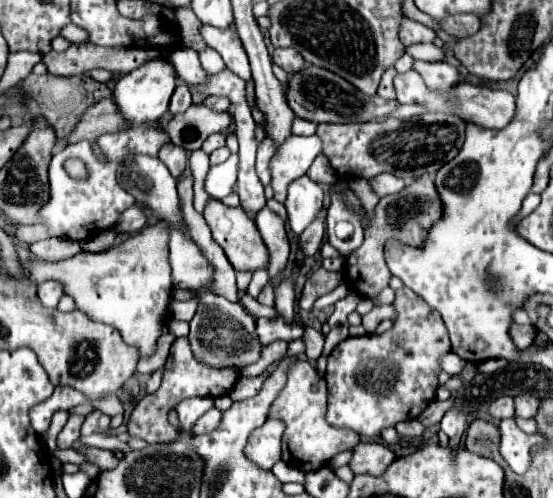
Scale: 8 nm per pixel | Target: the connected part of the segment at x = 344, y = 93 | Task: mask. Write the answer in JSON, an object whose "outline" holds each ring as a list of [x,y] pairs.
{"outline":[[[306,65],[298,73],[290,75],[286,83],[286,99],[290,101],[290,109],[306,121],[312,123],[366,123],[366,121],[382,121],[386,119],[396,107],[396,101],[384,101],[382,97],[366,97],[354,85],[338,77],[336,73],[330,73],[328,69]]]}

